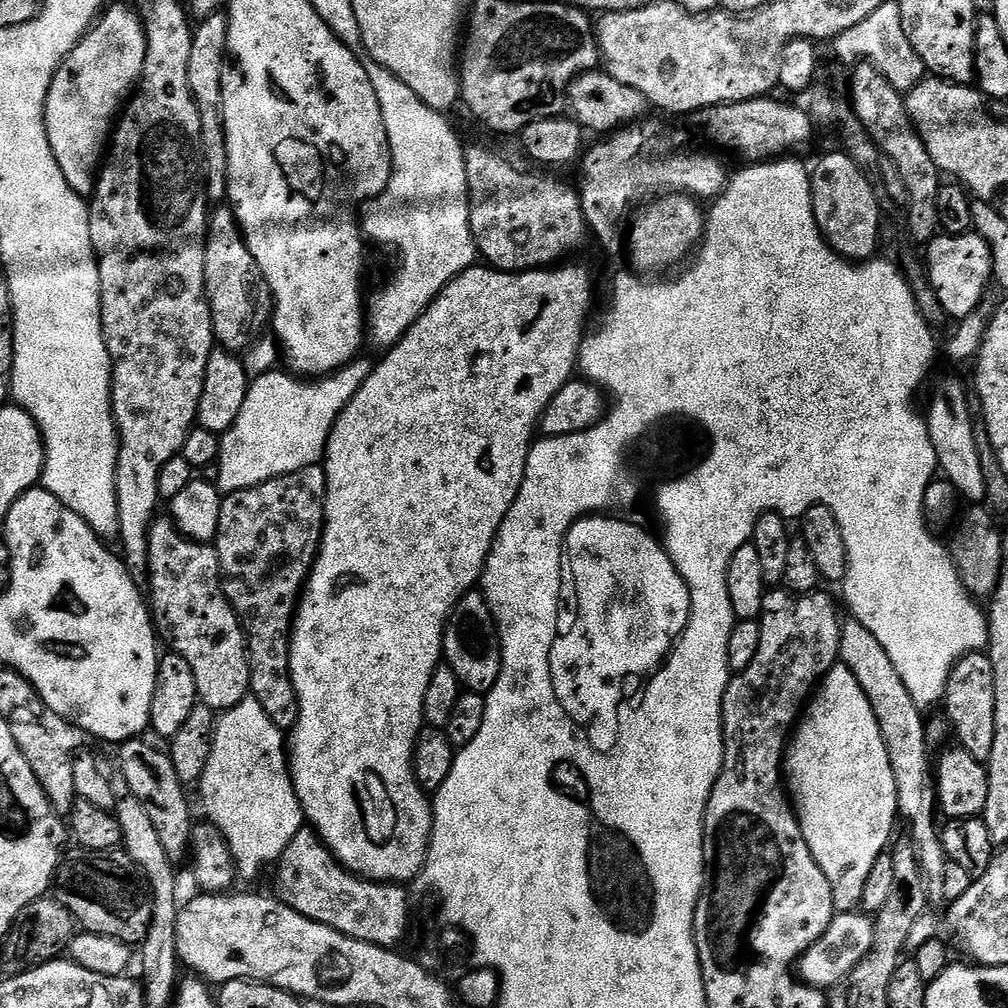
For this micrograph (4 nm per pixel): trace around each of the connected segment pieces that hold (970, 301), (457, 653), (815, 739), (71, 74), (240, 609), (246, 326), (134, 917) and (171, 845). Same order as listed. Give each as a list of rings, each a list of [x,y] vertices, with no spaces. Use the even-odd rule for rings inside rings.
[[[975,230],[961,236],[937,234],[928,241],[926,251],[928,281],[934,286],[934,294],[938,294],[938,302],[942,302],[942,310],[956,322],[979,310],[985,303],[988,283],[991,285],[994,280],[992,255],[984,239]]]
[[[473,590],[463,596],[448,615],[448,625],[444,627],[443,663],[454,670],[461,685],[469,692],[487,694],[498,682],[502,670],[502,650],[500,630],[492,611],[484,601],[483,591]]]
[[[837,662],[824,675],[810,703],[803,709],[782,757],[782,776],[800,829],[806,838],[806,846],[810,846],[814,862],[818,862],[822,874],[826,874],[826,882],[830,882],[833,909],[837,913],[857,911],[870,869],[889,847],[888,839],[892,836],[892,827],[898,824],[898,813],[894,770],[890,770],[890,758],[878,730],[878,718],[874,718],[874,710],[870,710],[870,698],[862,694],[858,678],[850,674],[845,664]]]
[[[124,4],[110,8],[60,63],[44,103],[44,125],[50,150],[66,182],[85,198],[91,197],[96,189],[96,177],[105,159],[114,125],[144,75],[148,45],[141,17],[137,13],[135,16]]]
[[[317,463],[290,473],[288,476],[279,476],[273,480],[262,482],[258,486],[250,486],[246,490],[227,493],[220,502],[220,517],[218,518],[218,530],[216,531],[214,547],[220,559],[220,574],[224,585],[224,596],[232,604],[232,608],[240,618],[240,627],[244,630],[244,638],[248,650],[248,665],[250,666],[250,696],[251,699],[259,702],[262,710],[266,710],[266,714],[270,717],[270,722],[274,722],[274,726],[278,726],[282,730],[291,730],[298,722],[298,714],[300,713],[298,694],[294,690],[292,671],[290,670],[292,625],[296,618],[296,609],[300,603],[302,589],[313,564],[316,562],[316,554],[320,550],[320,540],[324,536],[324,503],[326,502],[327,493],[328,479],[323,467]]]
[[[220,206],[208,217],[208,237],[206,238],[206,294],[208,295],[208,305],[212,315],[212,325],[216,335],[216,344],[225,350],[247,350],[265,335],[264,327],[272,320],[272,310],[274,311],[274,301],[272,291],[258,266],[254,262],[254,254],[244,241],[244,235],[240,229],[239,222],[236,221],[236,213],[231,207]]]
[[[76,850],[73,856],[65,855],[56,870],[54,899],[62,906],[66,906],[66,910],[70,910],[70,914],[83,931],[106,934],[106,938],[118,938],[127,944],[140,946],[151,924],[152,894],[138,865],[125,854],[116,855],[83,850]]]
[[[137,738],[125,740],[119,745],[120,770],[118,772],[129,783],[135,798],[138,798],[138,802],[154,822],[154,829],[161,838],[166,854],[173,862],[179,862],[183,856],[185,859],[189,855],[194,827],[192,812],[188,809],[188,796],[184,793],[187,792],[186,786],[178,778],[167,751],[159,752],[154,745],[147,744],[146,741],[147,739]]]

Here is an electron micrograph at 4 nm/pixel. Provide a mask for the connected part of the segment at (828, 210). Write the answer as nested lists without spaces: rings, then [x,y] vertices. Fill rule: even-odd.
[[[843,151],[832,152],[824,156],[816,164],[816,169],[811,169],[812,177],[812,205],[814,206],[814,218],[820,227],[820,235],[824,241],[834,249],[839,256],[853,262],[863,262],[873,259],[877,255],[876,247],[880,244],[880,220],[882,213],[874,190],[870,188],[867,174]]]

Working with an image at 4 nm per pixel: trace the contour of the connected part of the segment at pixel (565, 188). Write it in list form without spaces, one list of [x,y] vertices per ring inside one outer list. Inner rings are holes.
[[[468,144],[464,149],[464,161],[466,162],[466,182],[468,183],[468,217],[470,218],[470,230],[476,243],[476,251],[481,257],[484,256],[491,267],[501,272],[533,272],[535,268],[550,268],[559,265],[561,261],[571,252],[576,252],[584,244],[584,239],[589,239],[590,233],[588,223],[582,210],[579,191],[572,188],[564,180],[559,180],[556,176],[543,176],[540,172],[523,172],[520,168],[515,168],[506,157],[500,152],[495,152],[492,148],[487,148],[484,144]]]

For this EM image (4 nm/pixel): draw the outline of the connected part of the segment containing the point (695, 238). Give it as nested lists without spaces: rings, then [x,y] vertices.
[[[664,194],[659,198],[661,200],[649,199],[643,205],[644,212],[637,214],[636,221],[633,224],[631,221],[626,232],[626,252],[628,248],[631,267],[640,274],[664,274],[675,264],[683,265],[704,239],[706,212],[695,199],[684,194]]]

